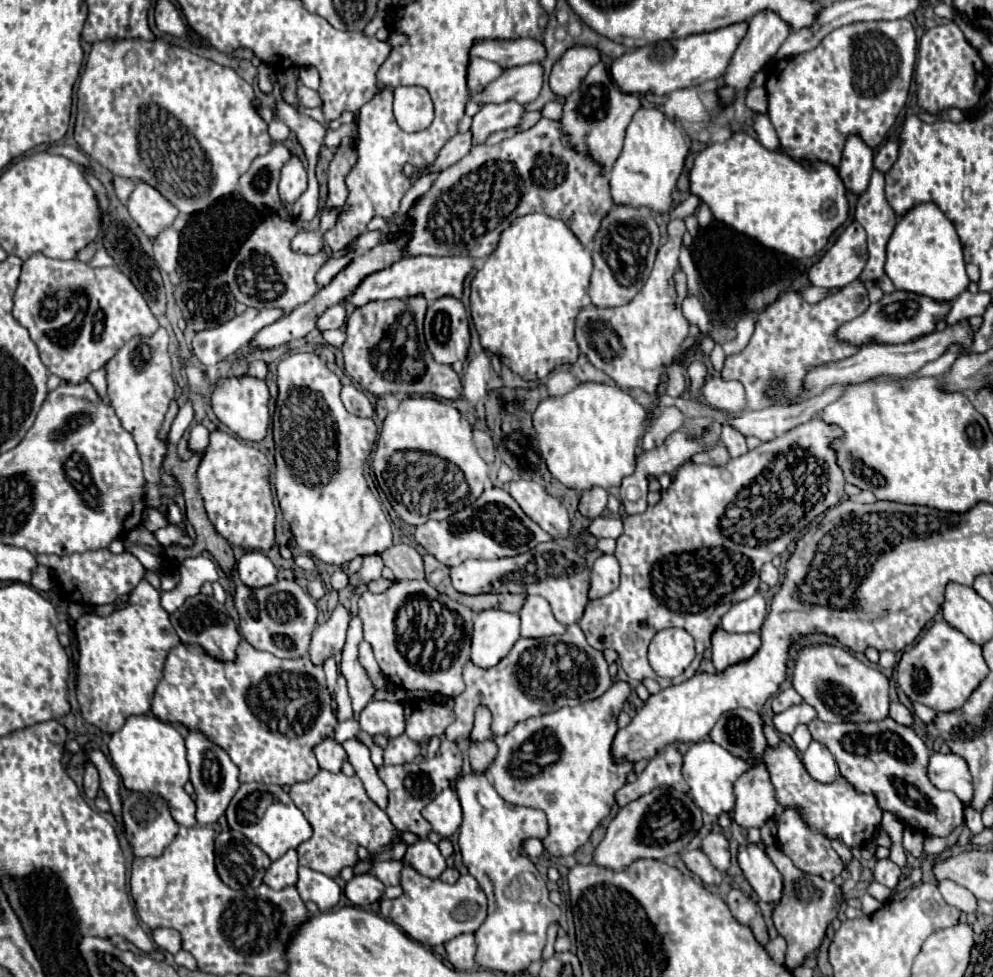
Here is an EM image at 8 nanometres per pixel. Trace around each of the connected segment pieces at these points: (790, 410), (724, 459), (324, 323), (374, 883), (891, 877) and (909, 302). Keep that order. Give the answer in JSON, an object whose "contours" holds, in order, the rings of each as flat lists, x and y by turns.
{"contours":[[[832,385,826,391,822,391,820,395,804,399,800,403,772,405,764,411,746,411,740,417,728,419,726,423,736,427,746,437,754,435,760,441,770,441,770,439,784,435,784,431,790,431,792,427,810,421,816,413,822,413,822,409,826,405,834,403,836,399,840,399,844,395,846,387,848,385]],[[716,443,716,447,692,455,690,461,694,461,694,463,708,463,708,465,726,465,730,461,730,455,728,455,728,449,722,443]],[[334,305,328,307,316,321,316,329,318,331,326,331,326,329,340,329,346,321,346,309,344,305]],[[368,873,354,875,354,877,346,883,346,887,344,887,344,895,346,895,354,905,360,905,360,907,362,907,362,905,372,905,372,903,376,903,376,901,380,899,382,891,384,891,384,885,382,885,376,877,368,875]],[[878,859,876,867,874,867,874,881,882,883,888,889,894,889,898,885,898,877,900,877,900,869,898,865,894,865,890,859]],[[894,291,882,297,882,301,872,303,868,311,854,321,848,321,840,327,836,333,840,339,856,343,856,345,868,345,872,341,876,343,908,343,912,339,924,337,934,331,936,323,942,321,950,313,952,303,950,301,936,301,926,295,912,295,910,291]]]}

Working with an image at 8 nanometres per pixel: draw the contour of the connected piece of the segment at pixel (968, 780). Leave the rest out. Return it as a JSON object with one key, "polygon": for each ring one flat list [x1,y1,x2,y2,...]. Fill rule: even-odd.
{"polygon":[[934,753,930,757,928,775,930,775,930,781,938,789,946,789,946,791,956,793,958,799,966,805,972,803,972,797,974,797,972,777,968,771,968,763,960,755]]}

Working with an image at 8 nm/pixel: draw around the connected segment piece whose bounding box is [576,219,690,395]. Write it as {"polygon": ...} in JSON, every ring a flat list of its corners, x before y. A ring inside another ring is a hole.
{"polygon":[[676,219,668,223,668,241,658,249,656,263,646,285,630,303,612,309,590,305,584,307,576,317,576,343,580,351,596,369,602,369,622,389,638,387,654,395,664,367,668,367,674,357,678,357,682,343,688,337,690,323,676,303,674,285,674,275,680,269,678,255,684,233,684,221]]}

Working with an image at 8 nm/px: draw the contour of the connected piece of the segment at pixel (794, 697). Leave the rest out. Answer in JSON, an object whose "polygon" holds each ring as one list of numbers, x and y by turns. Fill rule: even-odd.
{"polygon":[[786,689,786,691,780,691,780,693,772,699,772,709,774,709,774,713,786,711,788,707,798,705,798,703,802,703,802,701,804,701,804,699,802,699,802,695,800,695,796,689]]}

